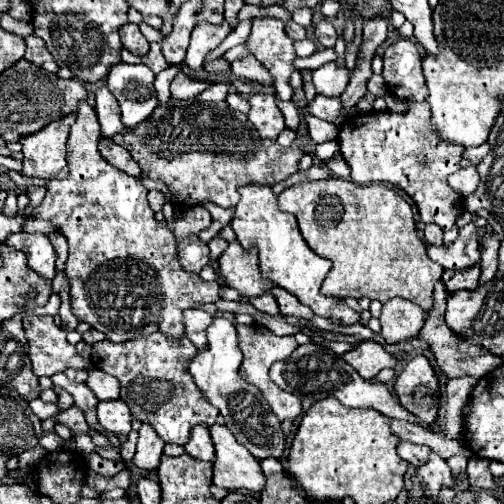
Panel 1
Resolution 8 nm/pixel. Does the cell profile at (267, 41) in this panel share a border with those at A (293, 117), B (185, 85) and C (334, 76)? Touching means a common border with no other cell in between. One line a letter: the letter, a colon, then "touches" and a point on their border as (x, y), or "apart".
A: touches (283, 100)
B: apart
C: apart

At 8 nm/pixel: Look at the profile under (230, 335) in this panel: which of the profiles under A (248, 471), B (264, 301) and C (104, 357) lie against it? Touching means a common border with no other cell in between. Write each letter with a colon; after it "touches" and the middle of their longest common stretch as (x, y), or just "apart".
A: touches (241, 443)
B: apart
C: touches (199, 386)

